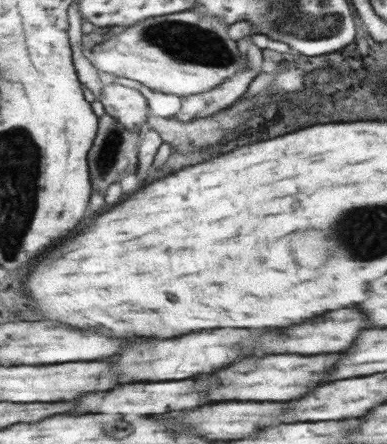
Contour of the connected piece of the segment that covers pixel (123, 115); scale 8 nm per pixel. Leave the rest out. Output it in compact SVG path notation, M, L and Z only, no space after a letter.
M117 81L102 88L100 98L106 114L117 119L127 130L139 131L148 122L148 100L135 88Z

